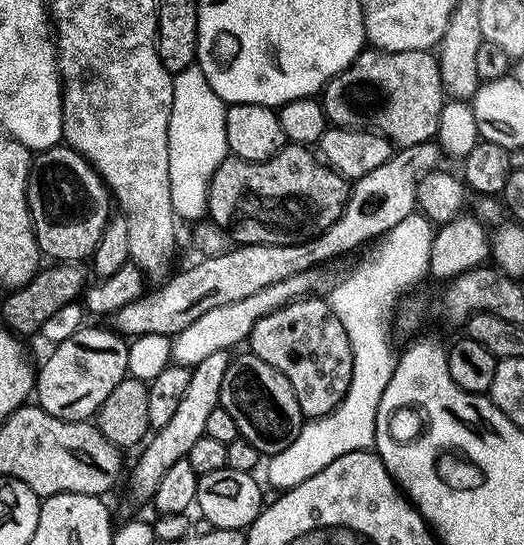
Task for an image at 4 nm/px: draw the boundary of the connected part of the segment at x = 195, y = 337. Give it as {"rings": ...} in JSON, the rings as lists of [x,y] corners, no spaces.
{"rings":[[[311,270],[298,273],[295,276],[284,278],[282,281],[274,281],[263,289],[256,290],[255,293],[248,294],[247,297],[240,298],[228,305],[217,306],[210,309],[206,314],[200,315],[196,321],[173,337],[170,346],[170,355],[173,363],[183,364],[184,367],[192,369],[194,366],[208,358],[210,354],[230,350],[233,344],[238,344],[249,337],[252,326],[264,318],[272,310],[282,308],[289,304],[291,300],[311,295],[318,284],[318,272]]]}

